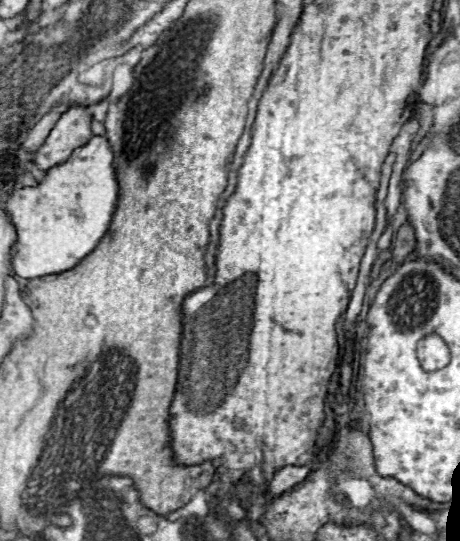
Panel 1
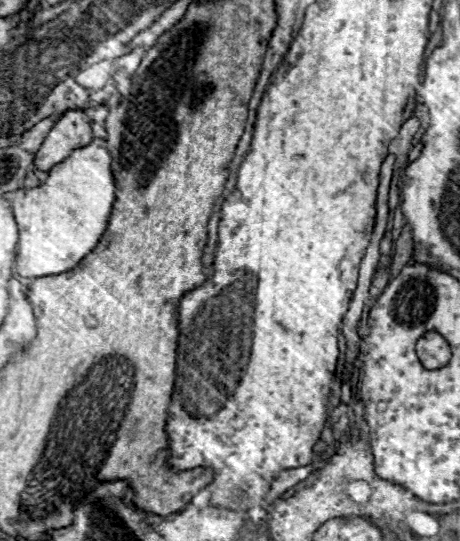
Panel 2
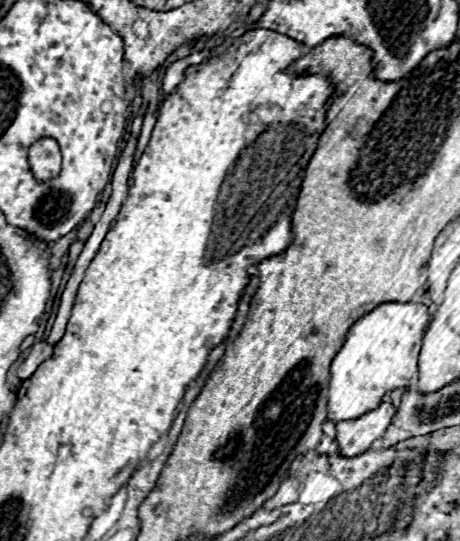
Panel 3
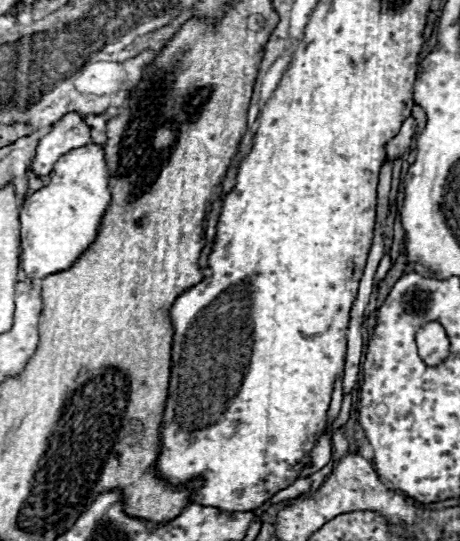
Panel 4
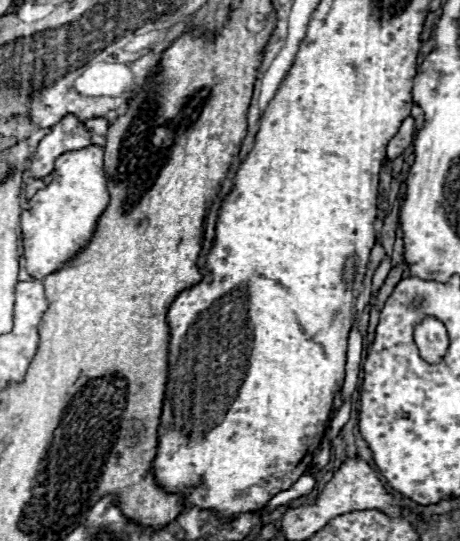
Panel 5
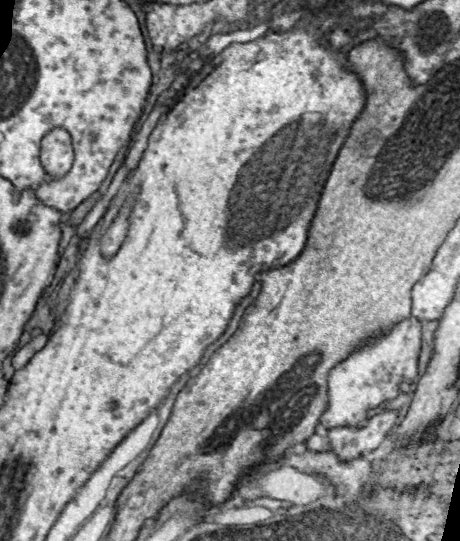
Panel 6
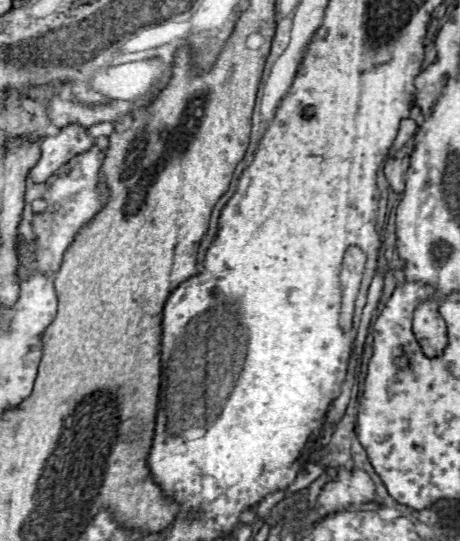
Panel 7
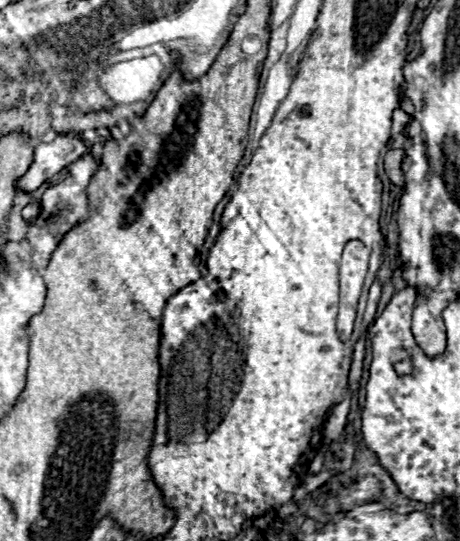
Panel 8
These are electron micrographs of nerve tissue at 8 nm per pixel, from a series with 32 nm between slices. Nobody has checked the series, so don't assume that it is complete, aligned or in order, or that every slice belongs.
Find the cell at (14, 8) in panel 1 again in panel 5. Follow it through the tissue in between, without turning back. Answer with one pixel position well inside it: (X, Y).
(0, 3)

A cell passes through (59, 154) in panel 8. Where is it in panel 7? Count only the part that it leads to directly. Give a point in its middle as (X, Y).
(56, 151)

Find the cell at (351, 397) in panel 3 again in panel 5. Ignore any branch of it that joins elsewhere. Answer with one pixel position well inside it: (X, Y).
(61, 219)

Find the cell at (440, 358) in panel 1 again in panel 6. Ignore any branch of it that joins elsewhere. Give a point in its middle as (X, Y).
(58, 151)

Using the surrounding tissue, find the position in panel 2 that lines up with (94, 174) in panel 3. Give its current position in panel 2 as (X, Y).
(380, 343)

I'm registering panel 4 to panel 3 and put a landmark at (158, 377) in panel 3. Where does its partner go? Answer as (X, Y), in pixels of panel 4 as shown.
(279, 152)

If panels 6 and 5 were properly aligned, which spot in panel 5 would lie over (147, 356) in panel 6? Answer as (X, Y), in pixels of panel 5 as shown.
(286, 165)

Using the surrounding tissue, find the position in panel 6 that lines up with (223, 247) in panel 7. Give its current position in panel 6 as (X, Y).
(231, 294)

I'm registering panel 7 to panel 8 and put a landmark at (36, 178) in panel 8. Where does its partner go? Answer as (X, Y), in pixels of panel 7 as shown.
(45, 172)

